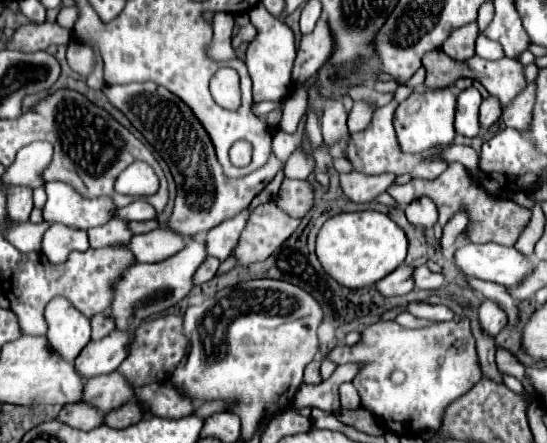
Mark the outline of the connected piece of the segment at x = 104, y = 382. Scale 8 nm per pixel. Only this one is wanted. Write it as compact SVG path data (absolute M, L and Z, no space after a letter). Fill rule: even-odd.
M110 372L106 376L90 378L88 382L84 382L80 402L90 404L96 410L106 414L106 412L130 402L132 398L134 398L134 388L118 372Z

